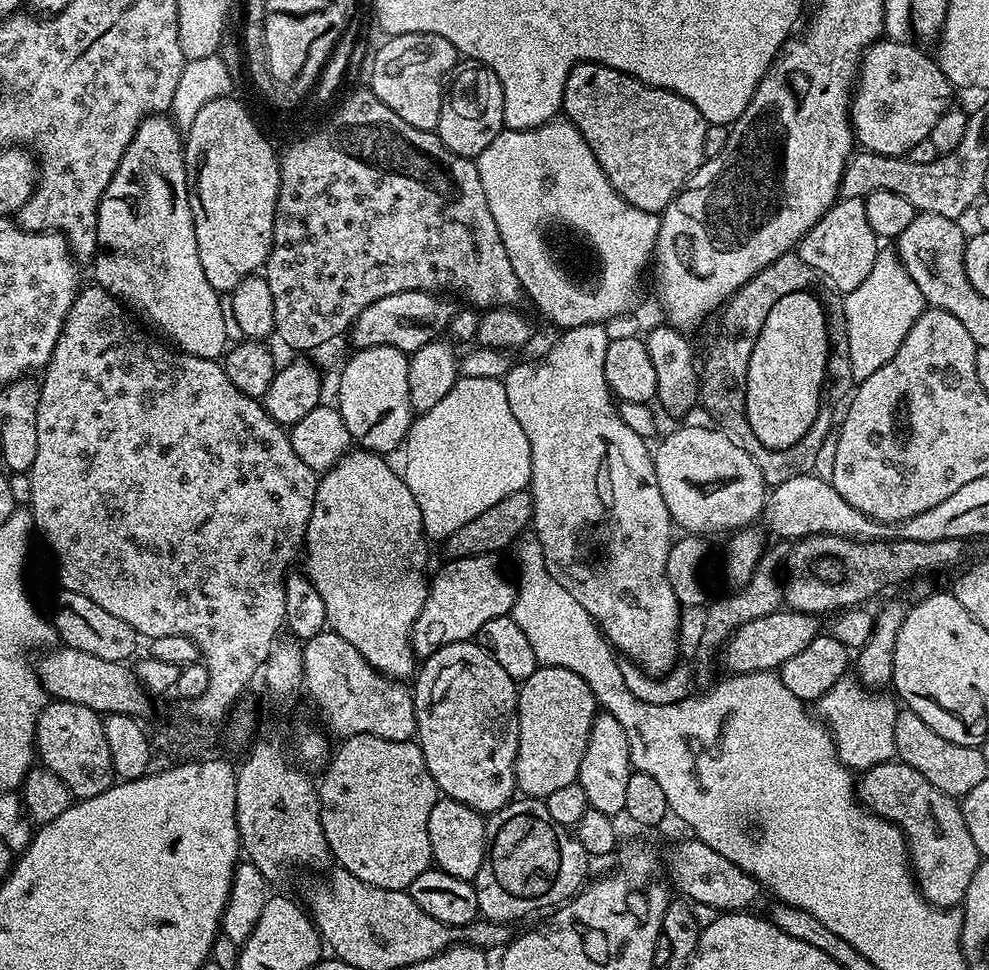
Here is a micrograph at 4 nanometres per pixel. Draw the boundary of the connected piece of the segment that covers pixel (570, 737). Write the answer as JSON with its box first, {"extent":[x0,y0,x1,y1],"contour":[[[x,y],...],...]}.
{"extent":[516,666,598,798],"contour":[[[540,666],[518,688],[518,752],[516,754],[516,786],[525,797],[543,798],[562,786],[577,783],[582,754],[598,705],[590,686],[574,674],[558,666]]]}

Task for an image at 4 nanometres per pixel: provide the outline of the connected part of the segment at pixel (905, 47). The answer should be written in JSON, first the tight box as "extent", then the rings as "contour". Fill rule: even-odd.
{"extent":[850,38,953,156],"contour":[[[881,38],[865,50],[850,109],[854,140],[861,149],[883,156],[904,156],[914,145],[928,138],[938,118],[942,118],[942,114],[953,103],[953,86],[940,69],[939,63],[915,46],[920,47],[912,42]]]}

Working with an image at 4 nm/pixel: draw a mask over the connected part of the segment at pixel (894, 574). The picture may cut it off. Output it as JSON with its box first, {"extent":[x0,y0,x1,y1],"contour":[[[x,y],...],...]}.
{"extent":[783,534,966,614],"contour":[[[818,534],[793,543],[786,561],[783,603],[794,612],[825,614],[863,605],[887,584],[898,584],[918,572],[940,568],[956,560],[966,548],[963,540],[851,540],[849,536]]]}

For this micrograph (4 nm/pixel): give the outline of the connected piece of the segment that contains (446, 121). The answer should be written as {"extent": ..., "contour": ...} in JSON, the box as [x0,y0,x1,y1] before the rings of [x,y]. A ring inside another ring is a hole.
{"extent":[436,63,505,158],"contour":[[[461,63],[447,81],[436,135],[454,154],[475,158],[503,131],[505,126],[502,82],[494,74],[494,70],[490,70],[485,64]]]}

